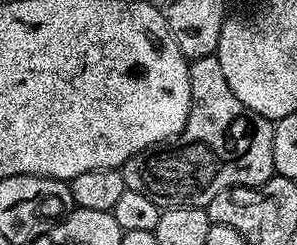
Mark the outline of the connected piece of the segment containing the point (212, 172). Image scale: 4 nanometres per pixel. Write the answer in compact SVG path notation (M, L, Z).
M215 54L194 59L190 67L191 107L183 130L170 141L159 142L137 152L121 168L127 188L133 192L141 192L141 196L149 196L149 200L153 200L153 204L160 208L172 206L206 208L209 200L213 200L217 192L225 192L225 188L260 186L276 177L273 164L275 122L253 112L253 108L245 108L245 104L241 104L241 100L233 96L233 88L225 84L225 72L221 72L221 64Z

